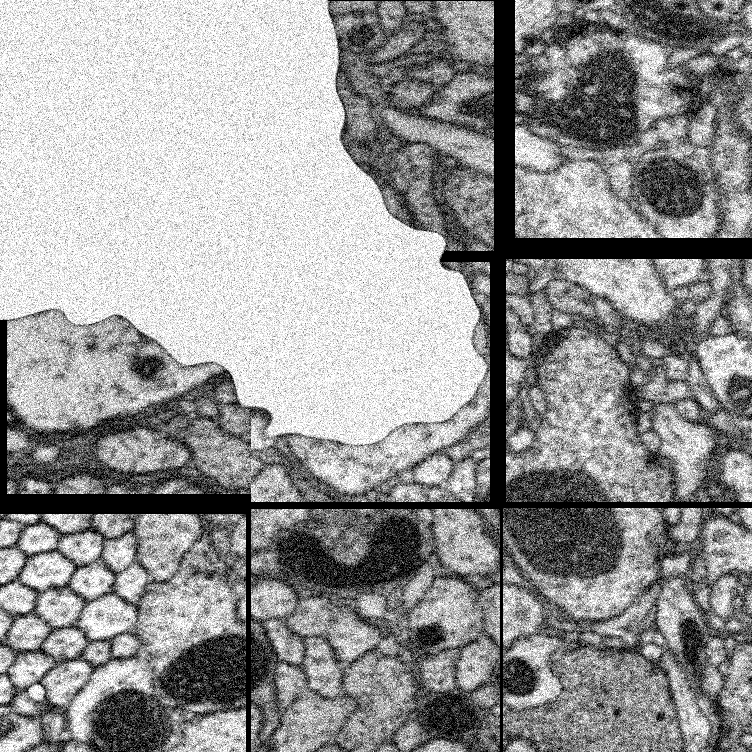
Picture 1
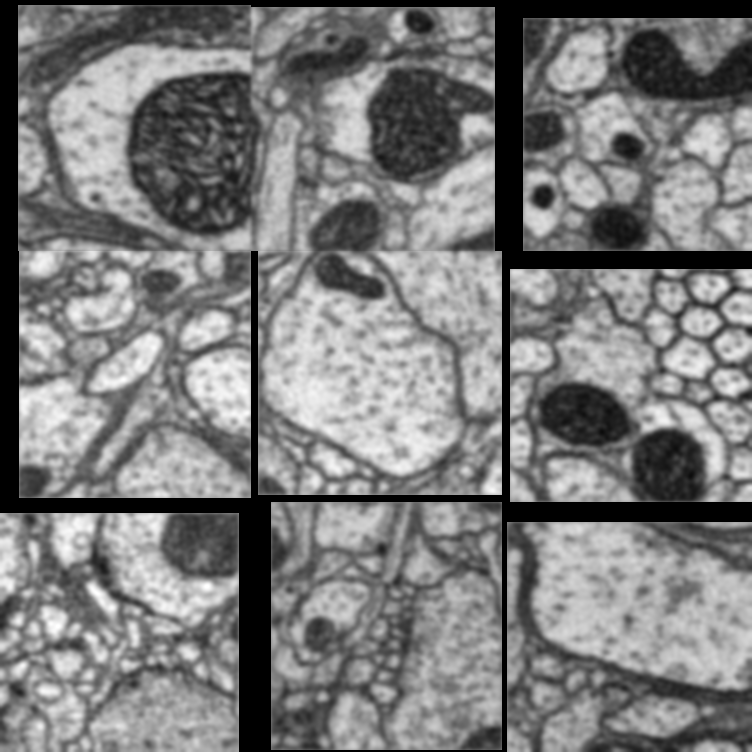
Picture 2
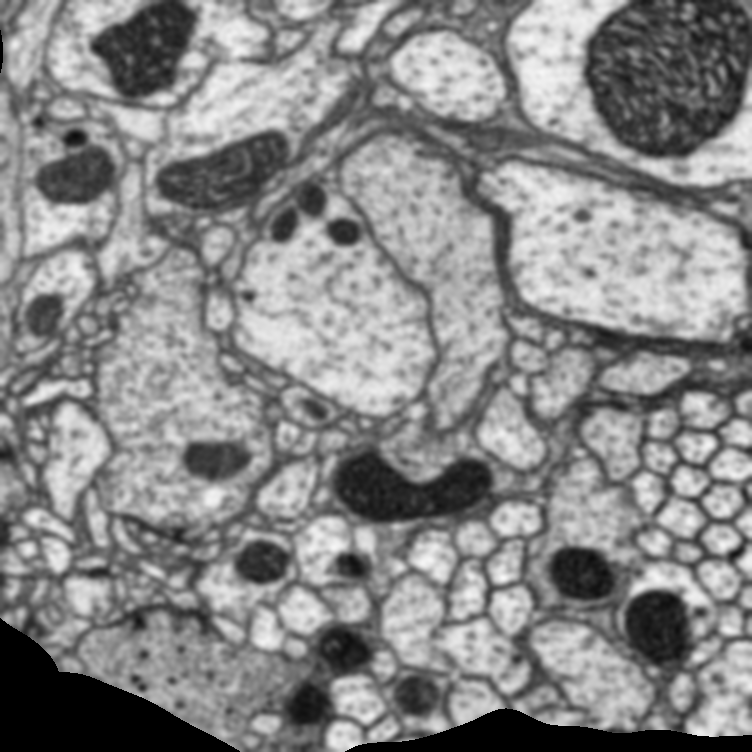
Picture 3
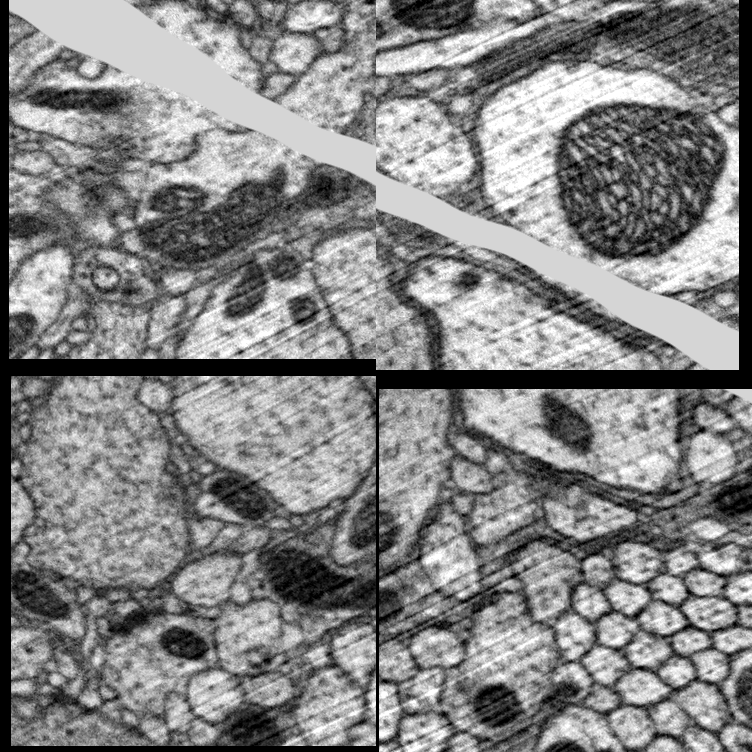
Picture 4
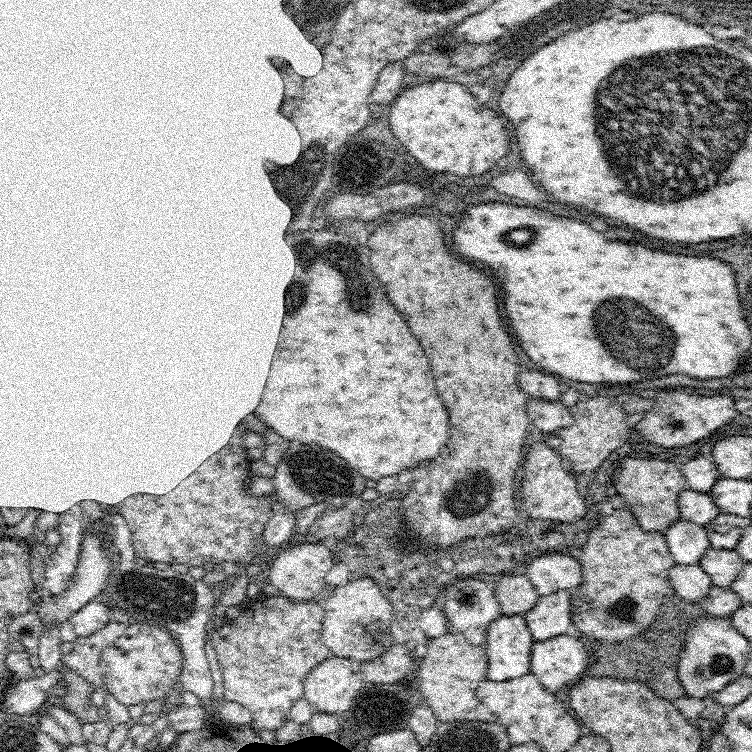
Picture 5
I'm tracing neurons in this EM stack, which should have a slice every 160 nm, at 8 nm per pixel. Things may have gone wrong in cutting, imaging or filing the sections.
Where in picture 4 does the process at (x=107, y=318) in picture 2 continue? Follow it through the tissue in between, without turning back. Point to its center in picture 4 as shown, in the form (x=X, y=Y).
(x=295, y=52)

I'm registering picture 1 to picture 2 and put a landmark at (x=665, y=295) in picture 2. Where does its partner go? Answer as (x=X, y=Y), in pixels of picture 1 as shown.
(x=119, y=557)

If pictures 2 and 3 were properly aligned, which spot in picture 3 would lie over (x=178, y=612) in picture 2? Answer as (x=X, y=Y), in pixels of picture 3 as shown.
(x=181, y=533)

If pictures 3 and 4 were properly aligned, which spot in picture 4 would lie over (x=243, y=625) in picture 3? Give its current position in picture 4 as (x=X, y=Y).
(x=155, y=691)

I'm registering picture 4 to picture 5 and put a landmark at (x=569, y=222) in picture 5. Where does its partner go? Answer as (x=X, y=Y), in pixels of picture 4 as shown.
(x=501, y=285)

